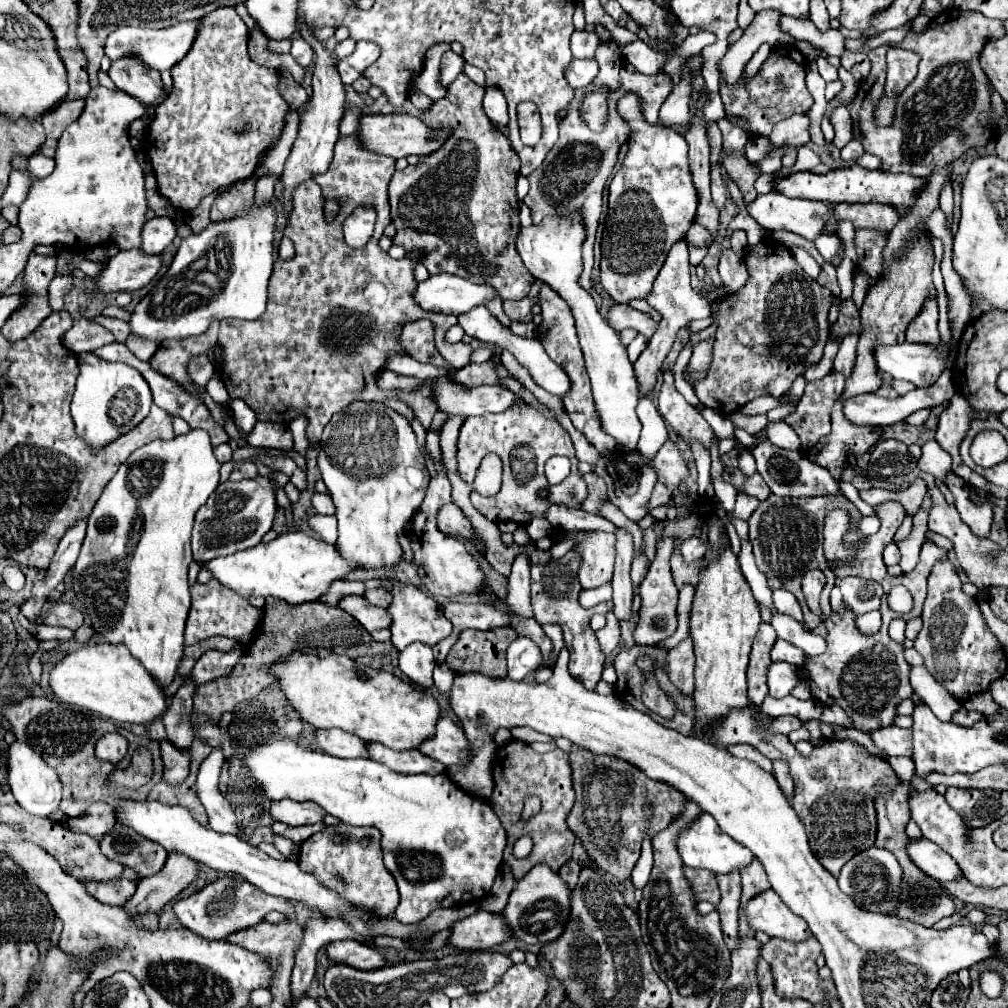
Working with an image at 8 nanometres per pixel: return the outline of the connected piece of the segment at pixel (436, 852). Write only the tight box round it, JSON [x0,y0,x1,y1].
[189,710,507,924]

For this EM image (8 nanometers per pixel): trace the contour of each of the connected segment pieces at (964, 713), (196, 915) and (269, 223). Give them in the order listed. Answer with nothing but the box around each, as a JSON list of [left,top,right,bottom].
[[953,706,983,728],[173,876,295,940],[131,202,277,344]]

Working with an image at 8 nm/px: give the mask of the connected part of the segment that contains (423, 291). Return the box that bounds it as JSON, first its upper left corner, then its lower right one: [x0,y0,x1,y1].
[415,274,499,314]

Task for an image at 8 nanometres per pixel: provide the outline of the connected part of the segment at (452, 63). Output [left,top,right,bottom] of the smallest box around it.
[441,52,463,88]

